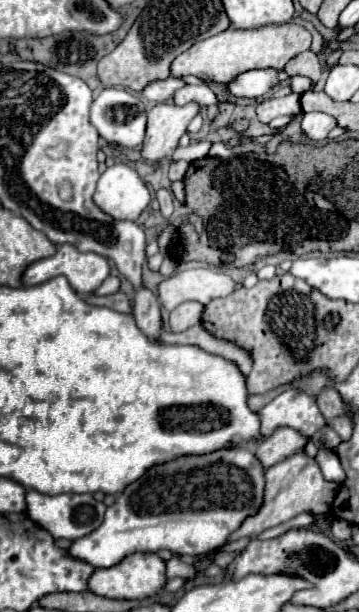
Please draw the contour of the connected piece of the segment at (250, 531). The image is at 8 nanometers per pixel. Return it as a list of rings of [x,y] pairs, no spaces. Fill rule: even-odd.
[[[296,452],[266,470],[266,486],[264,486],[262,506],[258,508],[258,512],[254,516],[248,516],[240,524],[240,528],[228,536],[228,542],[236,542],[246,536],[258,536],[262,530],[278,526],[282,522],[288,522],[290,518],[298,516],[300,512],[312,512],[312,514],[328,512],[336,490],[338,490],[338,484],[324,480],[314,458],[308,458],[306,454]],[[290,484],[292,484],[292,488],[290,488]]]

